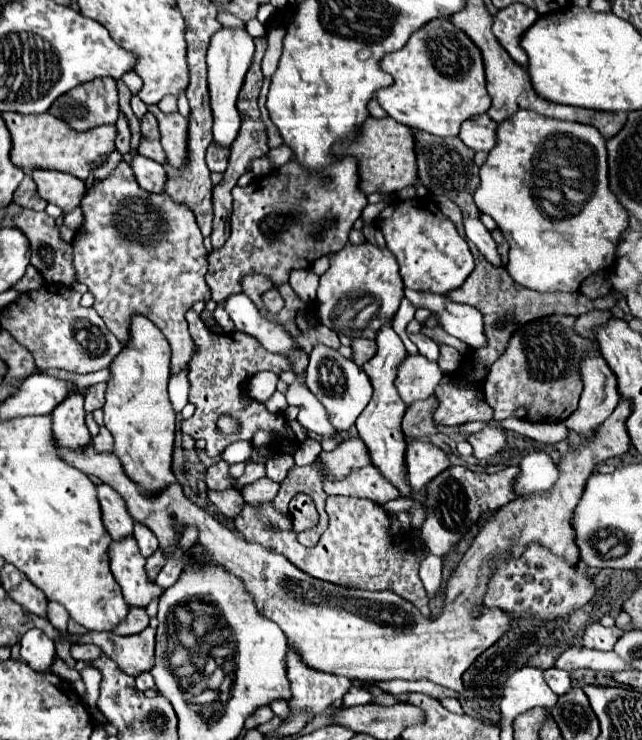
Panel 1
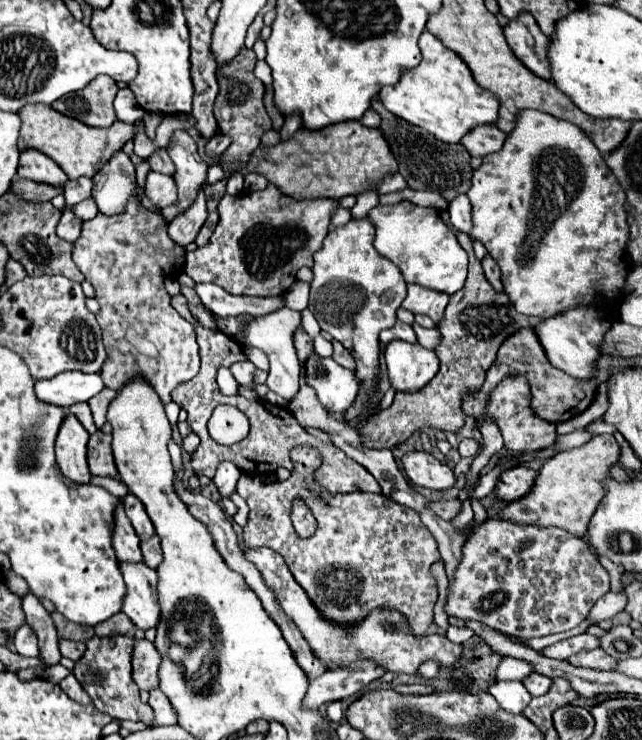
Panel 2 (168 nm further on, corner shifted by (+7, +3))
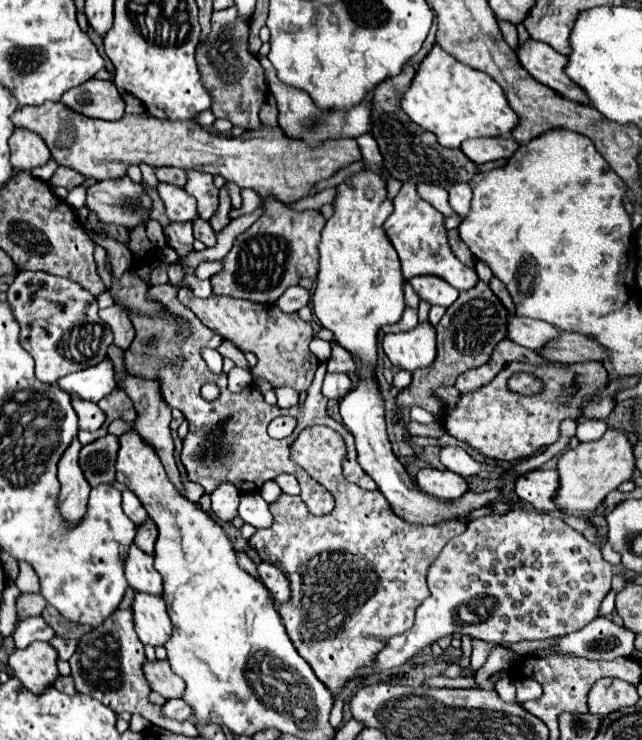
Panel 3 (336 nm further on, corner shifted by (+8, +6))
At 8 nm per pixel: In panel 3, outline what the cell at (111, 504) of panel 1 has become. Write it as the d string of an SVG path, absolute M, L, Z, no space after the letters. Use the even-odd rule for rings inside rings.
M131 544L129 556L125 560L125 578L135 592L157 596L163 594L163 578L153 568L153 556L137 550L135 544Z

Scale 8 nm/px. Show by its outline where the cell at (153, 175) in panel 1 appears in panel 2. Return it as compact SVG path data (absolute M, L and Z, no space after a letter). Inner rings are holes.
M150 171L146 175L144 191L146 191L146 197L158 207L166 207L176 201L176 183L170 175Z

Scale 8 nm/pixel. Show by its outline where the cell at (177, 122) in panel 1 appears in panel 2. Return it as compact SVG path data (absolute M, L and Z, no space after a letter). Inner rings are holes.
M184 129L172 133L168 143L168 155L176 165L172 177L178 187L176 204L162 208L163 217L170 223L178 213L184 211L196 199L196 191L206 183L208 163L198 155L194 139Z

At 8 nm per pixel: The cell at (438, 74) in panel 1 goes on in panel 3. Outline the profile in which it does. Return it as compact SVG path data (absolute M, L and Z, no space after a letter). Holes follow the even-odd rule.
M437 44L417 66L415 78L401 98L401 108L415 124L433 132L437 142L445 148L459 148L461 142L469 138L507 136L519 124L519 116L491 76L461 64Z

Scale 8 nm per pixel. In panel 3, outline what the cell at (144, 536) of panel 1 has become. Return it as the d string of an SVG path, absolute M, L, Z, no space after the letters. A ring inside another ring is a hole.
M125 490L125 492L123 492L123 502L121 502L121 506L123 506L123 512L125 512L137 526L147 520L145 508L141 506L141 502L137 500L137 496L135 496L131 490Z

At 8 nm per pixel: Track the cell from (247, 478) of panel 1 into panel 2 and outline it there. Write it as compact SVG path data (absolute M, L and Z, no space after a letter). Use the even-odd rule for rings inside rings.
M236 491L230 495L230 499L232 499L234 505L238 507L238 511L236 511L236 515L234 515L234 521L236 521L238 525L246 525L246 521L248 521L248 505L246 505L246 501L244 501Z

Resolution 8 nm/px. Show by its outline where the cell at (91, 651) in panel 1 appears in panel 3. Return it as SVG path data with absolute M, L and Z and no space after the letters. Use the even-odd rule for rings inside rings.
M55 636L53 640L49 640L49 644L57 650L57 654L59 654L61 660L69 660L73 656L75 648L77 648L77 640L63 640L59 636Z

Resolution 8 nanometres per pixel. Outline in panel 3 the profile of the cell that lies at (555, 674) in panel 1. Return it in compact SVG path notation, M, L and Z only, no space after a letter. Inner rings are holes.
M525 678L525 680L515 680L515 686L517 686L517 702L519 704L523 704L523 702L527 702L527 700L537 700L537 698L541 698L541 684L539 682L535 682L535 680L529 680L529 678Z

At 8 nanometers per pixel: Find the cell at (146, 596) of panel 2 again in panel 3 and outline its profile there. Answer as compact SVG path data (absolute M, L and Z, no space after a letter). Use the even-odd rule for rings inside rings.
M135 592L133 618L135 618L135 630L143 644L157 648L157 646L165 646L165 642L171 638L173 626L163 598Z

